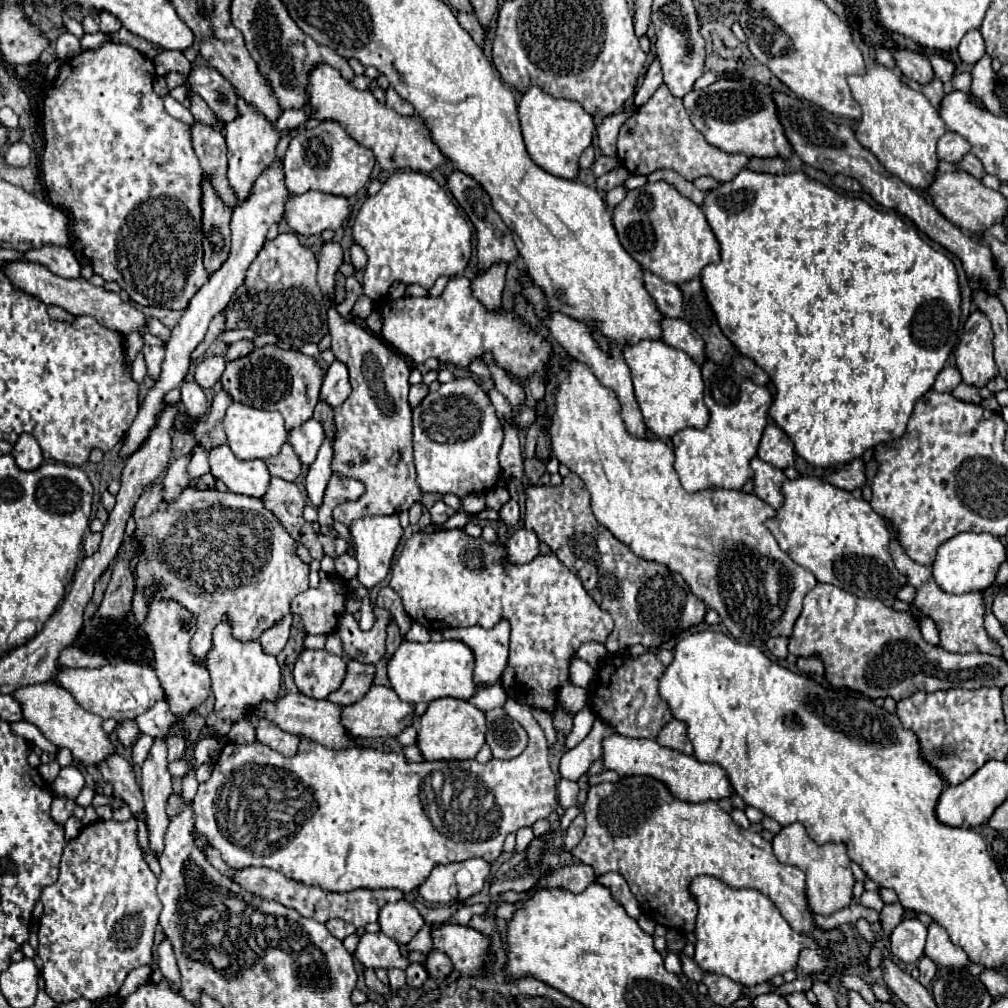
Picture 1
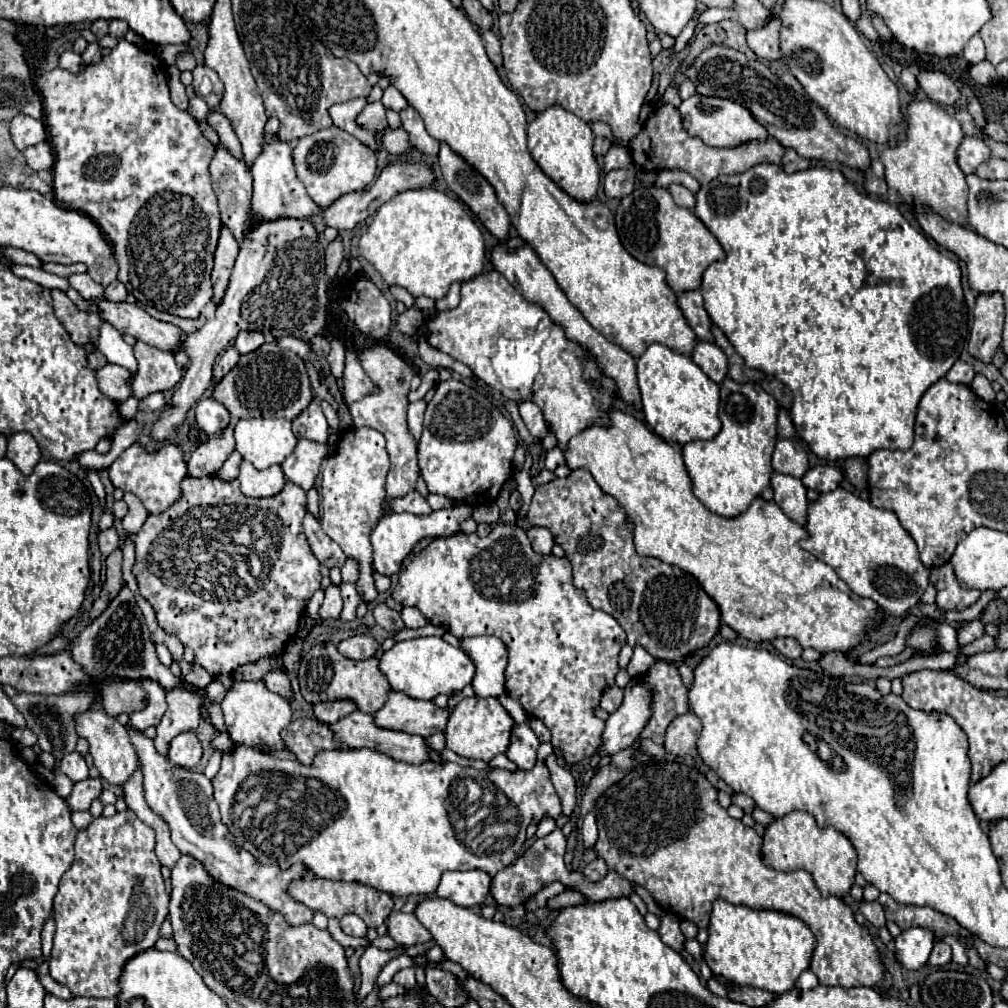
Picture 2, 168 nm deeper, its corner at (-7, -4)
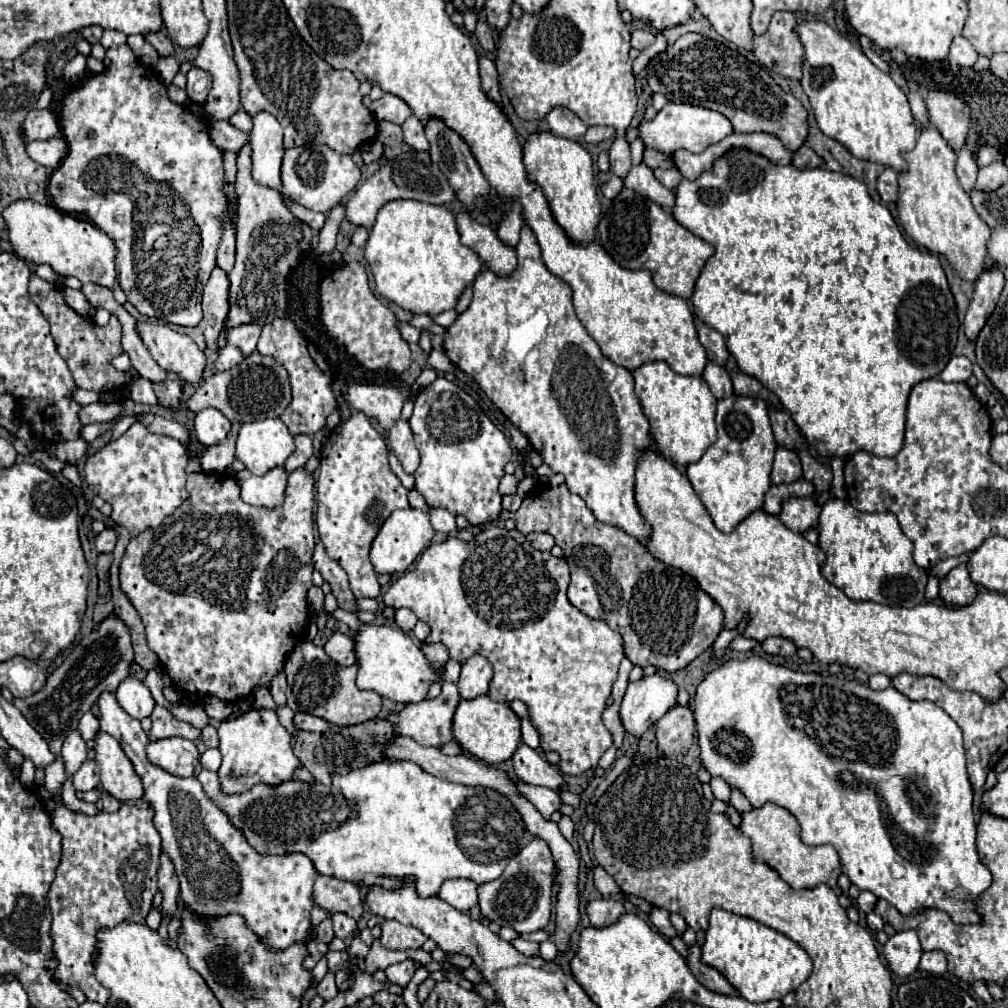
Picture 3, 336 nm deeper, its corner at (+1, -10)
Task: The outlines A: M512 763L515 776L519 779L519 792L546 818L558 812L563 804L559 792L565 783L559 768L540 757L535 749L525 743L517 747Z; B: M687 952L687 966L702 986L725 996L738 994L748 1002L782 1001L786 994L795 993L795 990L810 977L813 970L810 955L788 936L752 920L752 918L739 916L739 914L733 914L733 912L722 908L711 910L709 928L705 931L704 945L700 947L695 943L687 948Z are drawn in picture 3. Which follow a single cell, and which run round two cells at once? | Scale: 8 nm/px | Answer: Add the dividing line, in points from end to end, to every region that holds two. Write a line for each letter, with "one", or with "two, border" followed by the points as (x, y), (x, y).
A: two, border (519, 781), (522, 780), (533, 785), (551, 787), (559, 791)
B: two, border (701, 947), (700, 958), (705, 963), (714, 967), (738, 993)

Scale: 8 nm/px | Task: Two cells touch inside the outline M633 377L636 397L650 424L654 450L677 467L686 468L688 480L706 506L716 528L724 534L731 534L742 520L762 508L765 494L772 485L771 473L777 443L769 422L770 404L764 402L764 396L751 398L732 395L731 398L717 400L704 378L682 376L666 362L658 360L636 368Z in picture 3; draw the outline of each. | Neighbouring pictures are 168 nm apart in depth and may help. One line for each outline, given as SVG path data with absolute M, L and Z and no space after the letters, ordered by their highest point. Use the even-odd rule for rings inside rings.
M658 360L636 368L633 377L636 397L650 424L654 450L679 468L687 468L689 464L698 462L707 448L717 440L717 398L704 378L682 376L674 372L666 362Z
M732 395L731 398L717 400L717 440L698 462L686 468L689 482L706 506L716 528L724 534L731 534L742 520L762 508L765 494L772 485L777 443L769 422L770 404L763 399L764 396Z

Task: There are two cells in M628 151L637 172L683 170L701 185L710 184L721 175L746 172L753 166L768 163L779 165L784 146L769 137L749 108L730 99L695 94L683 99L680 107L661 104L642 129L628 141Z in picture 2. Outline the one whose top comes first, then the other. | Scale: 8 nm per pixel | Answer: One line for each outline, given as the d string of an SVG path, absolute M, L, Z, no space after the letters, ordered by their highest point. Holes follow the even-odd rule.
M695 94L690 98L683 99L678 110L682 116L684 128L689 134L697 136L708 146L736 148L748 141L765 141L769 138L768 130L754 118L749 108L730 99Z
M672 104L655 107L652 116L644 122L640 132L628 141L627 148L637 172L659 173L663 170L683 170L701 185L710 184L714 178L721 175L741 174L758 164L779 165L785 153L784 146L771 137L765 141L748 141L736 148L708 146L697 136L689 134L684 128L678 107Z

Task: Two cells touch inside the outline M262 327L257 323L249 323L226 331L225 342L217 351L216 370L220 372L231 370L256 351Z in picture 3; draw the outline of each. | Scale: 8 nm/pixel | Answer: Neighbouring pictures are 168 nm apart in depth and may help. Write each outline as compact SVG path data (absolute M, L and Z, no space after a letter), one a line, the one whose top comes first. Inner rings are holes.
M257 323L232 327L231 330L226 331L225 342L236 346L244 357L248 357L252 352L256 351L262 327Z
M224 342L224 344L220 345L219 351L217 351L216 370L220 372L231 370L234 366L240 365L244 358L239 348Z

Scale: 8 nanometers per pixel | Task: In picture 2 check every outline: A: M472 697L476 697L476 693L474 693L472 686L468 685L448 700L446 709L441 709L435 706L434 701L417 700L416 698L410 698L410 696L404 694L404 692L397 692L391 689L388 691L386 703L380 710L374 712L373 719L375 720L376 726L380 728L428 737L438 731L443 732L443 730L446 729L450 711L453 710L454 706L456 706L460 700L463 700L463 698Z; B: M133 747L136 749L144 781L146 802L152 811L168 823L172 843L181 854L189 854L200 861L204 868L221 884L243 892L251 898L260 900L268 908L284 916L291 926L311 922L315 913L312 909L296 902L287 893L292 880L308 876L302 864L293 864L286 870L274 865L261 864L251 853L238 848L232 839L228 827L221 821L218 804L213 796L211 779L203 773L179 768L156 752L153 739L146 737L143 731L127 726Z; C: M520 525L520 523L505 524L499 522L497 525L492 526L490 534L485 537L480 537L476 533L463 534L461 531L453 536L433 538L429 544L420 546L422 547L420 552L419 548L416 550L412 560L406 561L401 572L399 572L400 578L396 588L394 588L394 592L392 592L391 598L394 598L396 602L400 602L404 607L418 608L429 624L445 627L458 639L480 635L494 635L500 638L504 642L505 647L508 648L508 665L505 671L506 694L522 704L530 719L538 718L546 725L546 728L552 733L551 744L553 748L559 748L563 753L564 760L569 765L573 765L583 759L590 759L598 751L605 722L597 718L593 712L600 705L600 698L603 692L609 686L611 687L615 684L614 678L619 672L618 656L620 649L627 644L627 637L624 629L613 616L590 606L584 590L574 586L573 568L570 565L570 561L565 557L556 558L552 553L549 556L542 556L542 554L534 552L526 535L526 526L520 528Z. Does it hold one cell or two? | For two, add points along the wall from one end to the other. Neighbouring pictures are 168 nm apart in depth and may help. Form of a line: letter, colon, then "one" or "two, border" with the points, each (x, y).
A: one
B: one
C: one

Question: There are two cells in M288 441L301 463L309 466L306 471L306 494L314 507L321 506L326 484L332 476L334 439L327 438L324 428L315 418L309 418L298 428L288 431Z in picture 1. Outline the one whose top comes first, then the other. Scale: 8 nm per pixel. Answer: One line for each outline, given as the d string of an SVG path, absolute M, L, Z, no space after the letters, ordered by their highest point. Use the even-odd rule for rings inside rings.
M313 417L298 428L288 431L289 444L293 446L295 453L305 466L309 466L315 461L317 451L325 438L326 434L322 424Z
M332 438L323 439L315 461L309 465L309 471L305 472L307 476L306 494L314 507L321 506L326 484L332 476L333 443Z

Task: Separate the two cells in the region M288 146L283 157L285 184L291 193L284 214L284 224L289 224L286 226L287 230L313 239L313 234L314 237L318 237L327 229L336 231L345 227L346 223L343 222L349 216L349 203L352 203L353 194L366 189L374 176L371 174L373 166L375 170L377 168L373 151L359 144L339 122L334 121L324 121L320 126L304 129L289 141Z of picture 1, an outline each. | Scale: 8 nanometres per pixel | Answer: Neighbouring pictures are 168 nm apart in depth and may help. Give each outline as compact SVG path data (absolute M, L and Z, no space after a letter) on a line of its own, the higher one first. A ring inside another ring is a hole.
M324 121L320 126L312 129L304 129L303 132L299 132L299 134L296 134L296 136L289 141L288 146L287 153L283 157L283 164L285 184L291 195L319 191L325 192L325 194L345 196L345 198L353 199L353 194L357 194L359 190L363 192L374 176L374 174L371 174L373 166L375 170L377 168L373 151L354 140L339 122Z
M310 191L306 194L291 195L286 205L284 224L287 230L309 239L318 237L329 229L336 231L346 226L351 199L345 196Z

